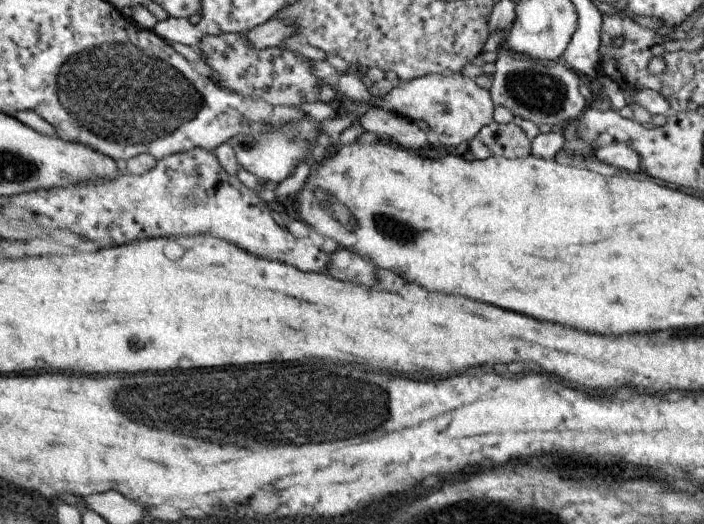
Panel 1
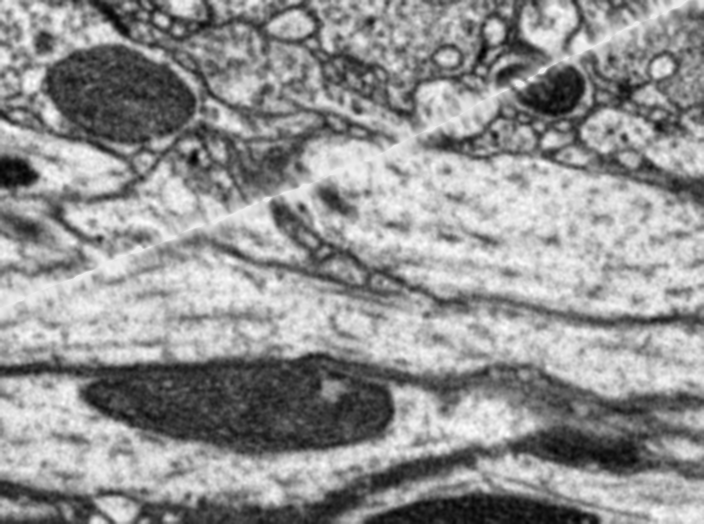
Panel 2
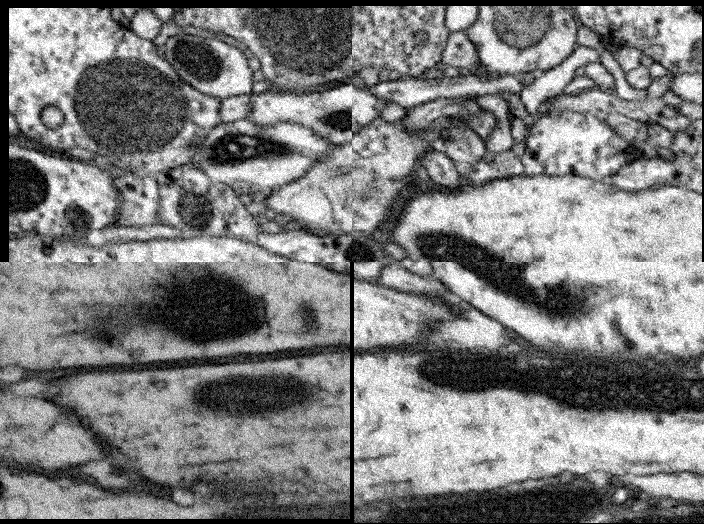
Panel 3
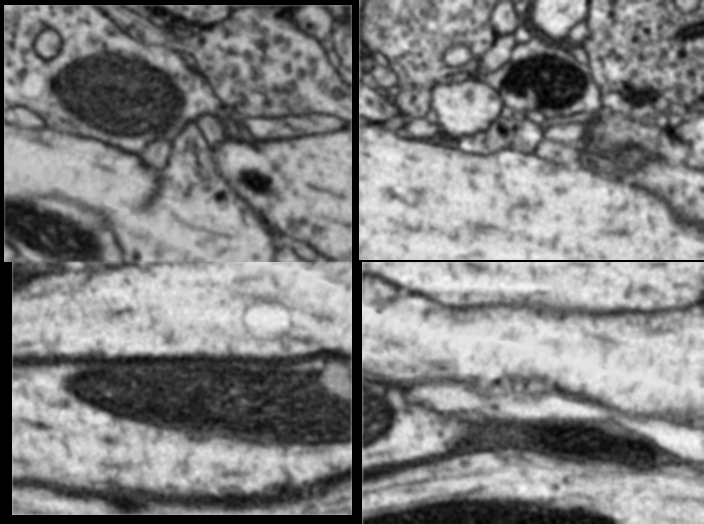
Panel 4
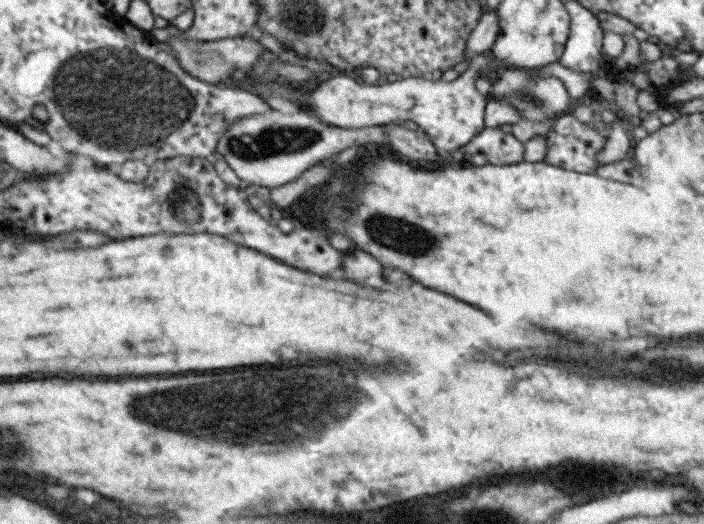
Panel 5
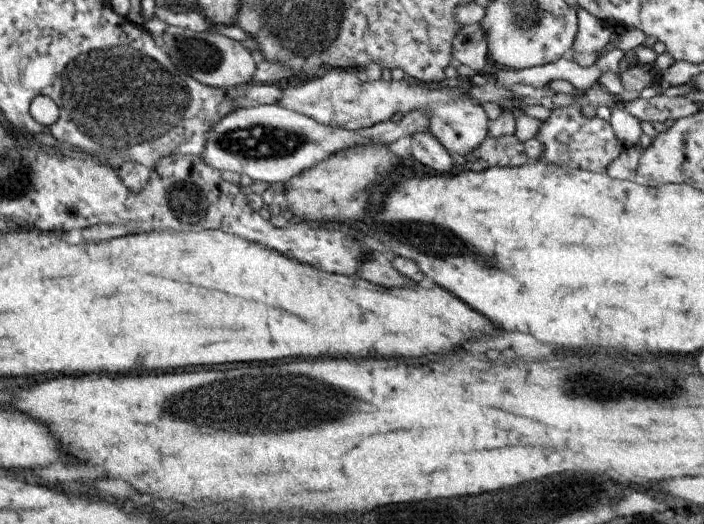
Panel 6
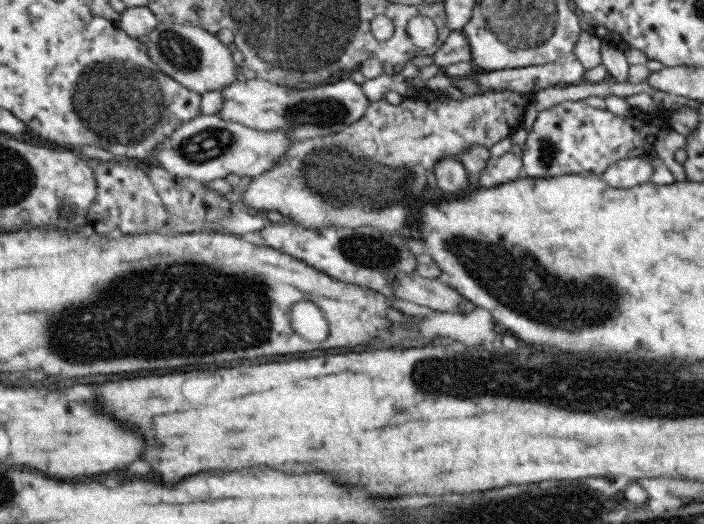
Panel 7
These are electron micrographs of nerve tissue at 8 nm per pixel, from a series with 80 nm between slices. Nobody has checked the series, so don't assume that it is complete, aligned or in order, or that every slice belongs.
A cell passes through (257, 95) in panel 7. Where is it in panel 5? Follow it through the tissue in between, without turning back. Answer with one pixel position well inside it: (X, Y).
(451, 114)

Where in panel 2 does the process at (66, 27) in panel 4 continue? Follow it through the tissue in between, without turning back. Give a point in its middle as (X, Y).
(93, 83)

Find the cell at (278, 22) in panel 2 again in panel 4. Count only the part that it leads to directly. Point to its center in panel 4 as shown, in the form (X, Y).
(315, 19)

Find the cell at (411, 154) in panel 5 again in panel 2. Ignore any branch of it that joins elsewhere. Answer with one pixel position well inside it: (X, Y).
(241, 66)

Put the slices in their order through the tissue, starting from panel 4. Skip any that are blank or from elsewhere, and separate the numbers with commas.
4, 2, 1, 5, 6, 3, 7

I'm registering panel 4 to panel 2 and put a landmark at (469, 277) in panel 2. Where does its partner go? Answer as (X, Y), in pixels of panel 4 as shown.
(470, 277)

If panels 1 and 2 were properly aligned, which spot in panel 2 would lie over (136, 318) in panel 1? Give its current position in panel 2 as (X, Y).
(140, 316)

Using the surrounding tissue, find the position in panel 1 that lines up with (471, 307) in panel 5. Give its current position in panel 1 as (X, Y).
(475, 304)

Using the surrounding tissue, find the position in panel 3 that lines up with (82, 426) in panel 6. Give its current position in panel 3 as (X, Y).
(80, 421)

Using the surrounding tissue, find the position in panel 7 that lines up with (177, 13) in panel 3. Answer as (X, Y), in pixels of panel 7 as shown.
(168, 6)

